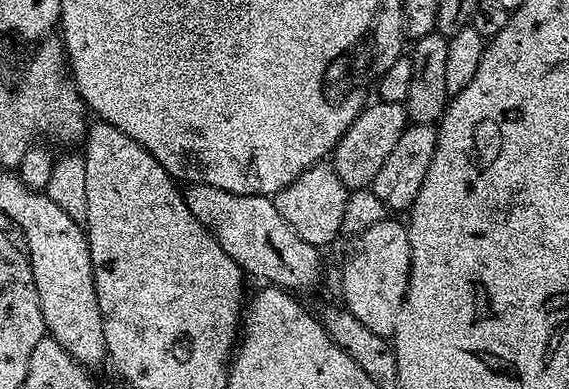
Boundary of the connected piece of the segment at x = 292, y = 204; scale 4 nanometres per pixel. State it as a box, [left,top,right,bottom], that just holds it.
[272,159,347,247]

